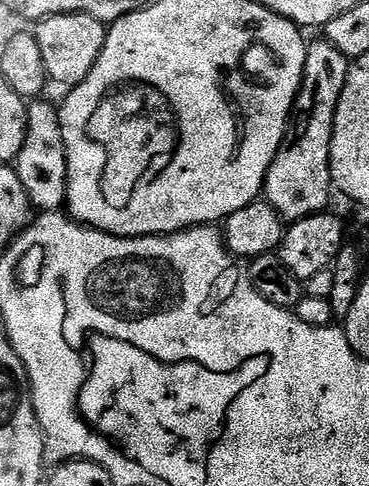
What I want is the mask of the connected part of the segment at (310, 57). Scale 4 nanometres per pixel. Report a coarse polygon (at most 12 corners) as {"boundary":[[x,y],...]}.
{"boundary":[[311,41],[262,196],[284,222],[328,208],[349,59]]}

